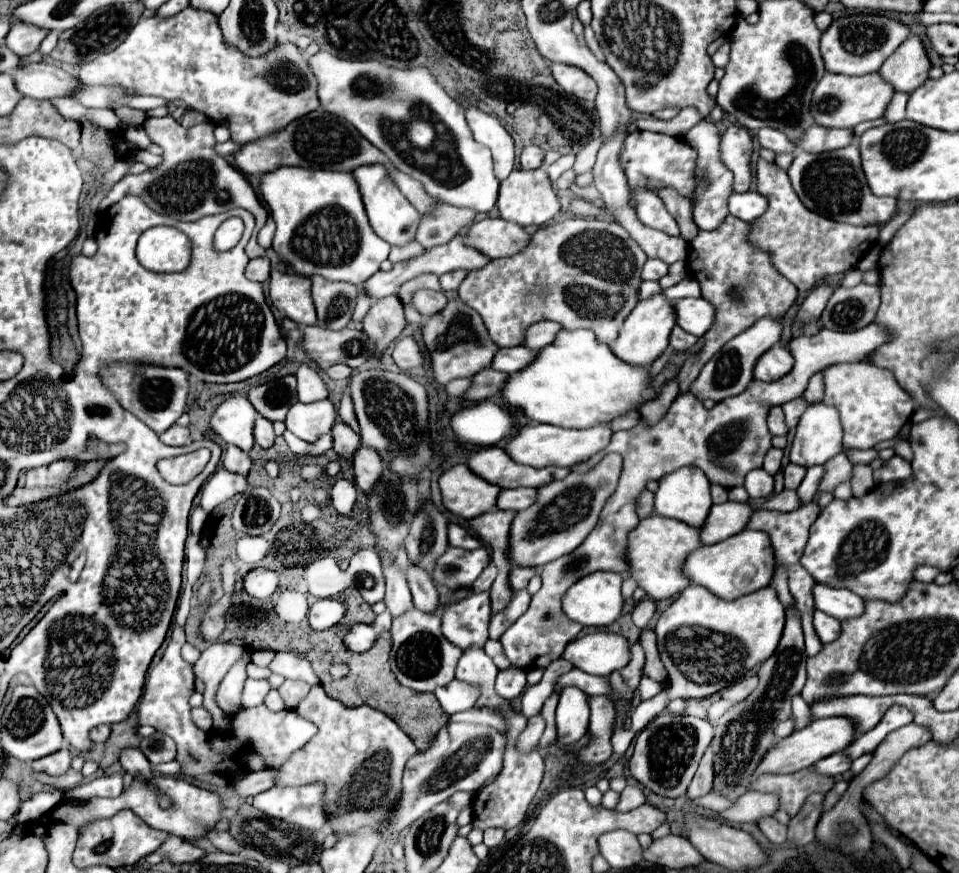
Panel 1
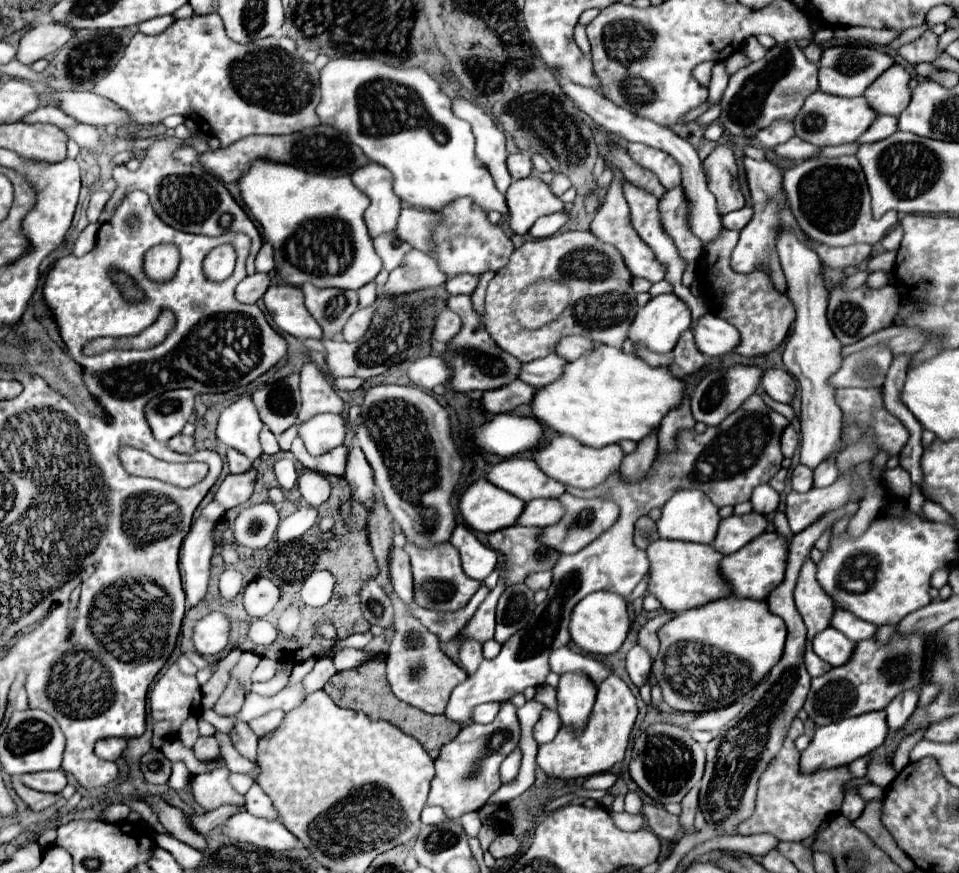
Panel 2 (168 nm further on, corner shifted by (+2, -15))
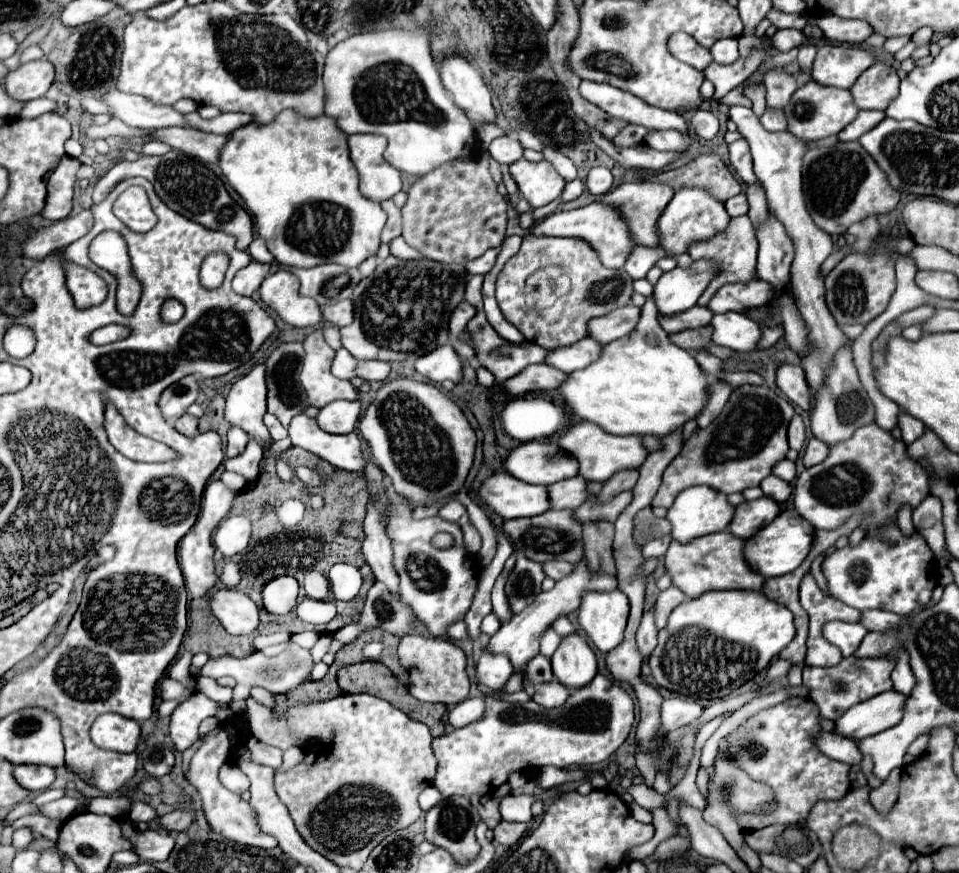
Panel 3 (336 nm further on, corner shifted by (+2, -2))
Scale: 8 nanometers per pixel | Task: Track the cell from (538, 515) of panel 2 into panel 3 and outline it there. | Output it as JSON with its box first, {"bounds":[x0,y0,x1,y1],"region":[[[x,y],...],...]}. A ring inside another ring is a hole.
{"bounds":[549,475,591,509],"region":[[[581,475],[553,483],[549,485],[549,491],[551,503],[555,503],[553,509],[577,509],[591,497],[591,491],[587,489],[587,479],[583,479]]]}

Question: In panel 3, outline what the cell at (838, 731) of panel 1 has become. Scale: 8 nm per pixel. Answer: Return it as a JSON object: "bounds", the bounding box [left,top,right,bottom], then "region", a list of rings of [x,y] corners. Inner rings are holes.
{"bounds":[835,689,907,739],"region":[[[893,689],[857,703],[835,721],[837,733],[849,739],[863,739],[895,727],[903,719],[905,703],[907,697]]]}

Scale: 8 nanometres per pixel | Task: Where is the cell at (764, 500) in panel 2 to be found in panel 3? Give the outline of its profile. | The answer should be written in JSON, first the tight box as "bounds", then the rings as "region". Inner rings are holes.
{"bounds":[759,475,791,503],"region":[[[769,475],[769,477],[765,477],[763,481],[761,481],[761,485],[759,485],[761,489],[763,489],[763,493],[765,493],[765,497],[771,497],[771,499],[775,499],[775,501],[779,501],[779,503],[785,503],[787,499],[789,499],[789,495],[791,495],[791,485],[787,483],[787,481],[783,481],[783,479],[779,479],[779,477],[775,477],[775,475]]]}

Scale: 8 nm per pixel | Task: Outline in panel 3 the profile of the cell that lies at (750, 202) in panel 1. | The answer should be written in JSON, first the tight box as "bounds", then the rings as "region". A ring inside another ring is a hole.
{"bounds":[725,193,749,217],"region":[[[739,193],[739,195],[731,197],[731,199],[727,199],[727,201],[725,201],[725,209],[727,209],[727,213],[729,213],[731,217],[747,215],[747,211],[749,211],[749,203],[747,203],[745,193]]]}

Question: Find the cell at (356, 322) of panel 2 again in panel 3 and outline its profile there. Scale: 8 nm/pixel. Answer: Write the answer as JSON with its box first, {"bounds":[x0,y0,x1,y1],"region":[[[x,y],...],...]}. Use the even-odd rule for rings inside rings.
{"bounds":[321,299,353,327],"region":[[[349,299],[321,307],[321,311],[323,311],[323,319],[335,327],[345,327],[353,323],[353,303]]]}

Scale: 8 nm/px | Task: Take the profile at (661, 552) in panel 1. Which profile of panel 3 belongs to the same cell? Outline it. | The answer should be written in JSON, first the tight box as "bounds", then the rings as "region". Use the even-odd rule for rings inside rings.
{"bounds":[665,531,765,597],"region":[[[721,531],[719,535],[707,535],[703,539],[695,539],[695,543],[671,543],[665,553],[667,573],[673,577],[673,585],[679,587],[687,597],[699,597],[713,589],[751,589],[761,591],[765,577],[755,573],[745,559],[745,539],[735,537],[729,531]]]}

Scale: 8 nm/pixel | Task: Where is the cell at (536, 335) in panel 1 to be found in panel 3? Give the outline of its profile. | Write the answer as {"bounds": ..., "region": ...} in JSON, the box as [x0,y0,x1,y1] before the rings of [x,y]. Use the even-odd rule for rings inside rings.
{"bounds":[589,305,641,345],"region":[[[635,305],[619,307],[589,323],[591,337],[599,339],[599,343],[605,343],[605,345],[611,341],[617,341],[635,329],[639,317],[641,317],[641,307],[635,307]]]}

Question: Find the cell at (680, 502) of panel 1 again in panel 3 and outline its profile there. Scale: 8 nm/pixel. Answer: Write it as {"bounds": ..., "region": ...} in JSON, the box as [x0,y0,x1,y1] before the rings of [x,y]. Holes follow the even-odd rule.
{"bounds":[667,485,735,543],"region":[[[699,485],[699,487],[689,487],[687,491],[681,491],[673,503],[673,507],[667,513],[667,519],[673,525],[673,539],[679,543],[689,543],[697,537],[709,535],[709,533],[717,533],[717,531],[725,531],[731,523],[735,515],[735,507],[727,501],[727,495],[723,495],[721,491],[715,491],[707,485]]]}

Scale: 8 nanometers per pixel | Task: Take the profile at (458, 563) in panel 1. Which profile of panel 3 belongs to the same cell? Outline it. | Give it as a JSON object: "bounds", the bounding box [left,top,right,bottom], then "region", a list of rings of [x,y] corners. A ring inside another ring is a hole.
{"bounds":[387,499,479,637],"region":[[[405,499],[389,501],[389,525],[387,525],[387,537],[391,539],[393,545],[393,567],[399,575],[399,597],[413,607],[417,619],[427,627],[427,631],[433,637],[447,637],[447,627],[453,625],[455,621],[461,621],[467,613],[467,609],[473,603],[473,595],[477,591],[477,581],[479,581],[479,561],[475,555],[471,555],[465,549],[463,543],[463,533],[457,523],[445,521],[439,515],[431,519],[413,519],[413,507]],[[437,533],[451,533],[453,535],[453,545],[449,549],[437,549],[433,547],[431,539]]]}

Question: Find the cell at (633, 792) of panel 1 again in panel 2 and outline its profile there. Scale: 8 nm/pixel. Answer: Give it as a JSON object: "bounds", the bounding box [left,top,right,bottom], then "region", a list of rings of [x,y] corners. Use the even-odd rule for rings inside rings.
{"bounds":[625,792,643,816],"region":[[[629,792],[629,794],[625,796],[625,812],[635,814],[635,816],[641,816],[641,808],[643,808],[643,800],[639,798],[639,794]]]}

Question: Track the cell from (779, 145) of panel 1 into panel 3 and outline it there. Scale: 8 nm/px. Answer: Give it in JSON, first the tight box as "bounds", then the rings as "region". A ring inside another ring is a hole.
{"bounds":[763,67,799,109],"region":[[[779,67],[779,69],[767,71],[763,83],[767,87],[767,105],[771,109],[785,107],[789,103],[791,95],[799,87],[797,79],[795,79],[795,73],[791,73],[787,67]]]}

